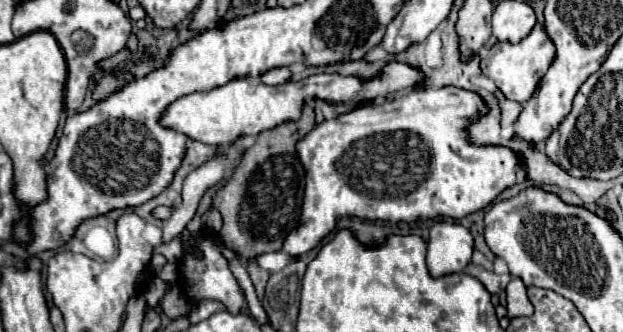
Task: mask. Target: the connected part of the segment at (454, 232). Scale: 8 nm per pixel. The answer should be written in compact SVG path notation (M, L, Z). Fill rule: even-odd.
M438 222L430 228L426 262L432 278L462 272L472 252L474 240L464 226Z

